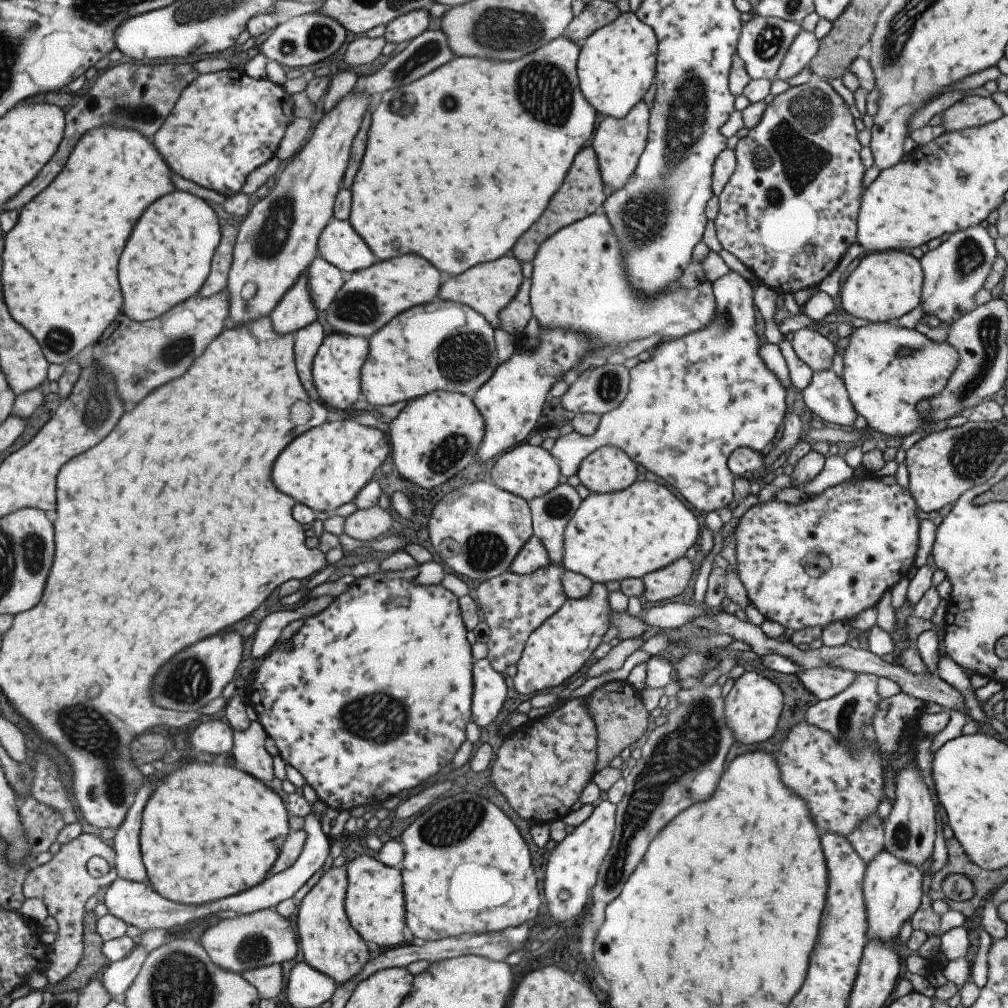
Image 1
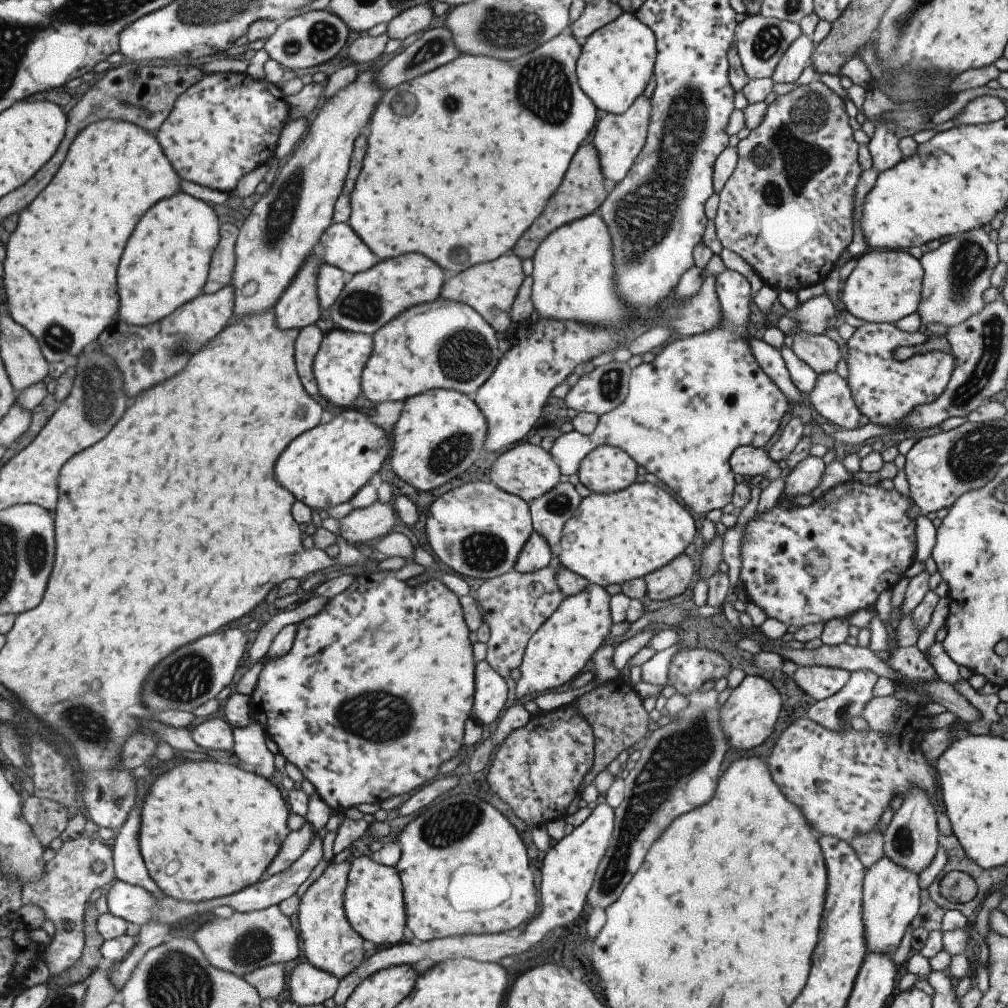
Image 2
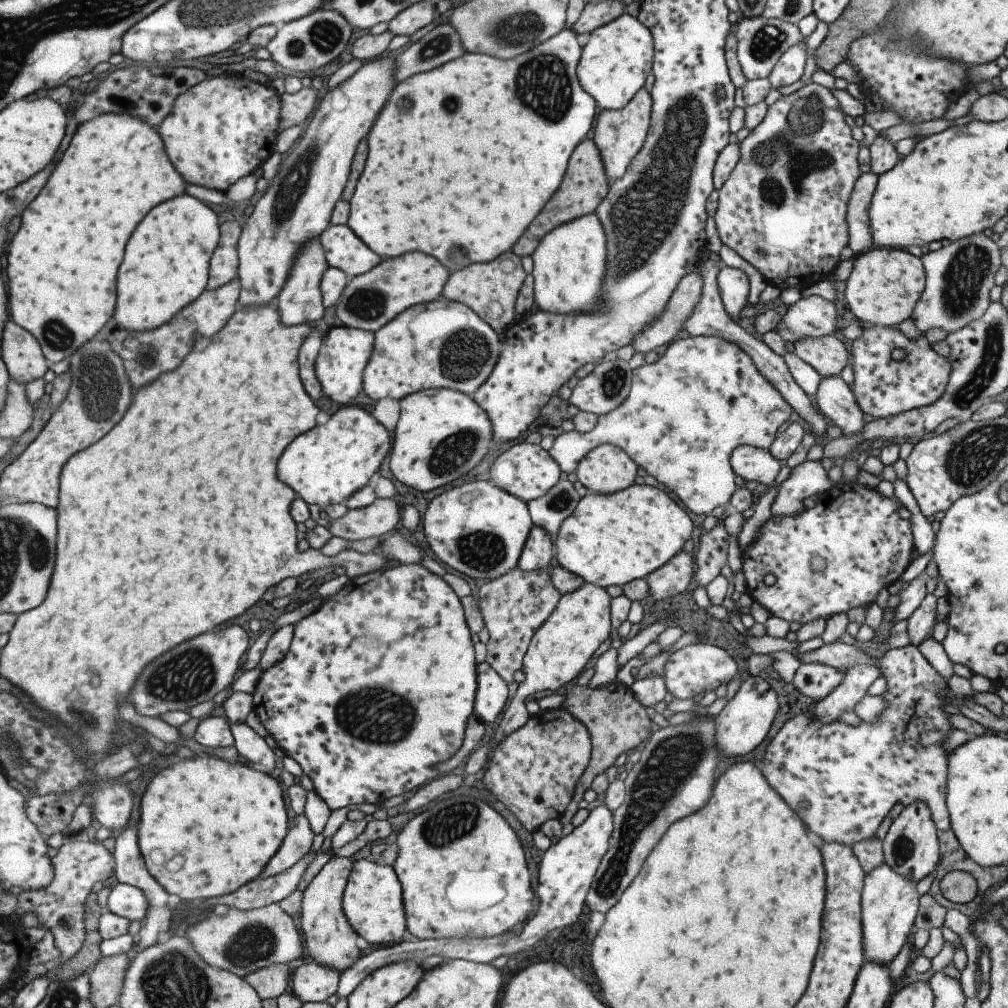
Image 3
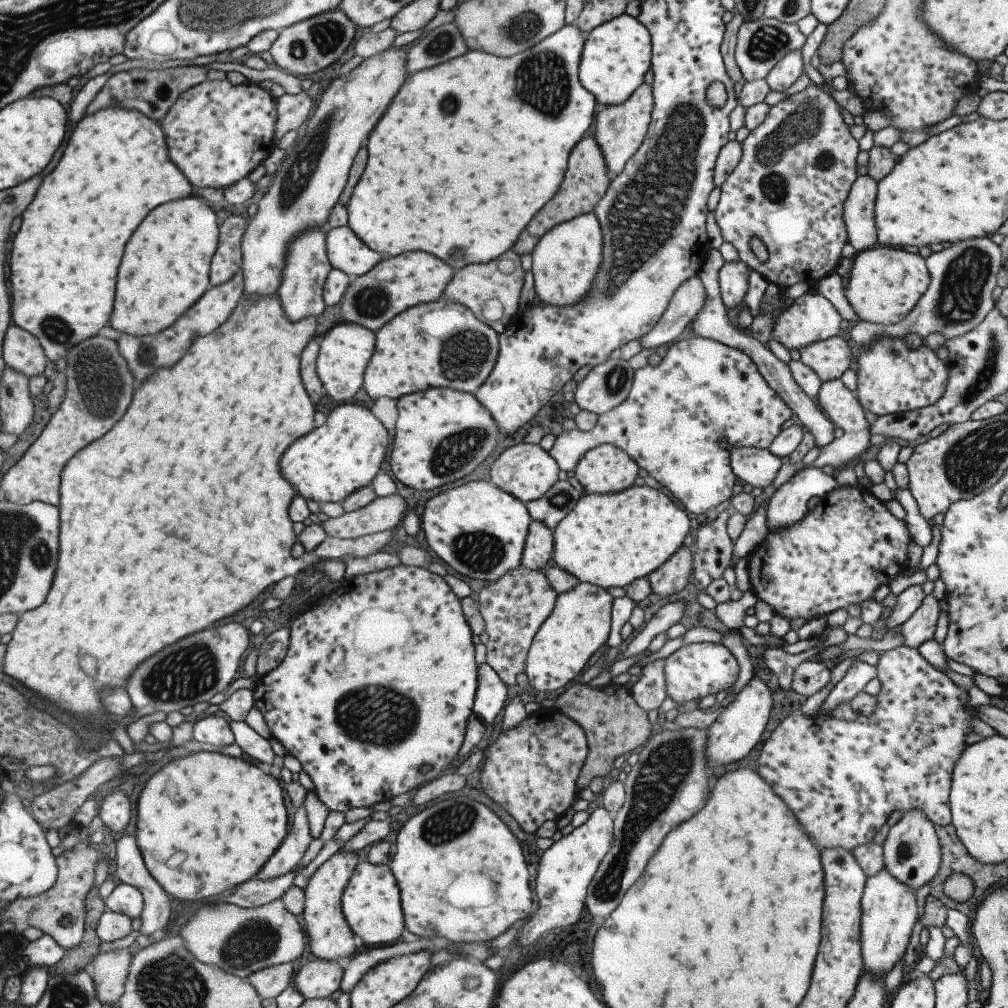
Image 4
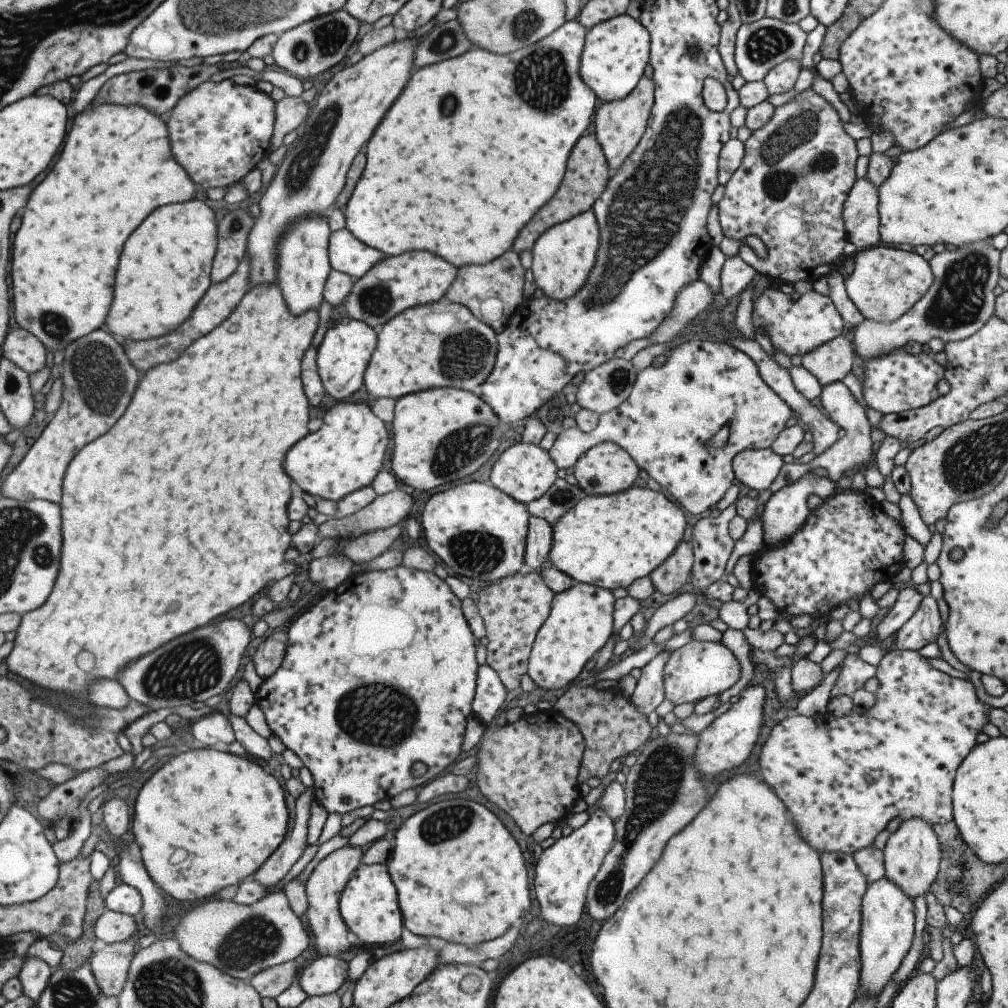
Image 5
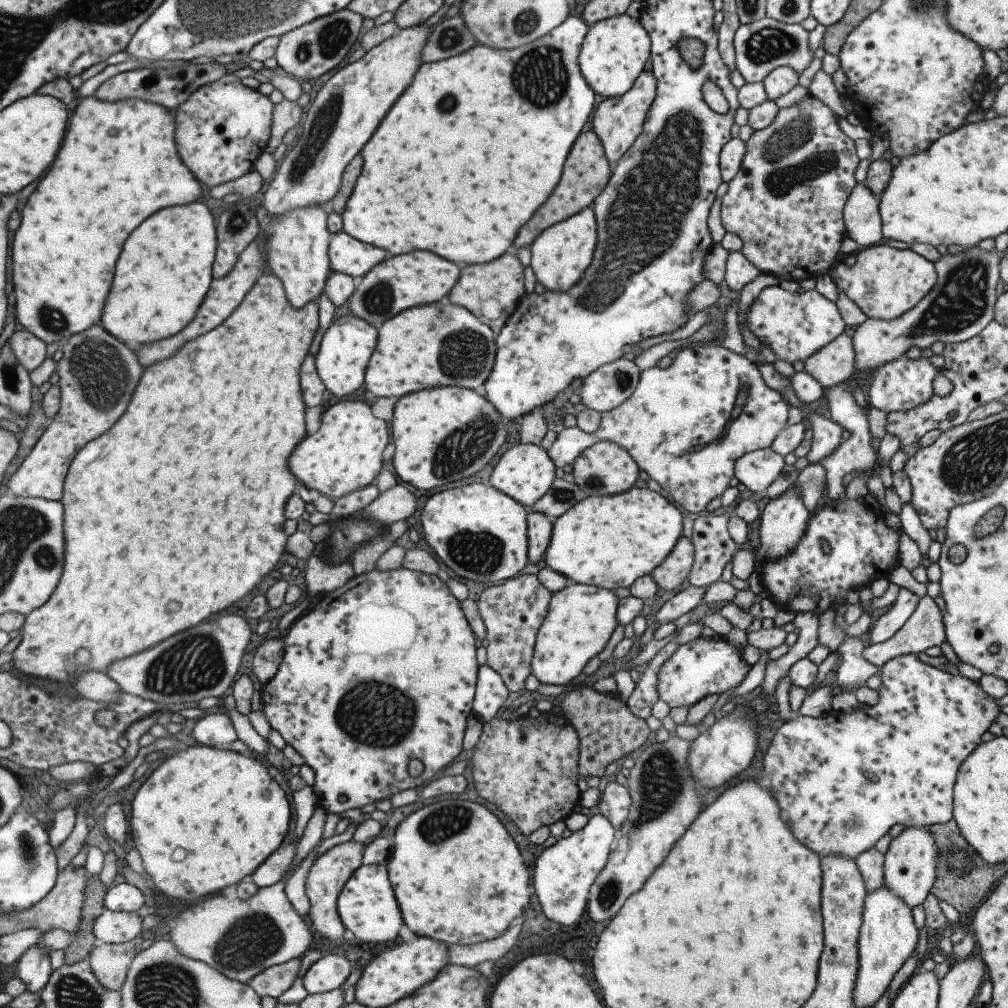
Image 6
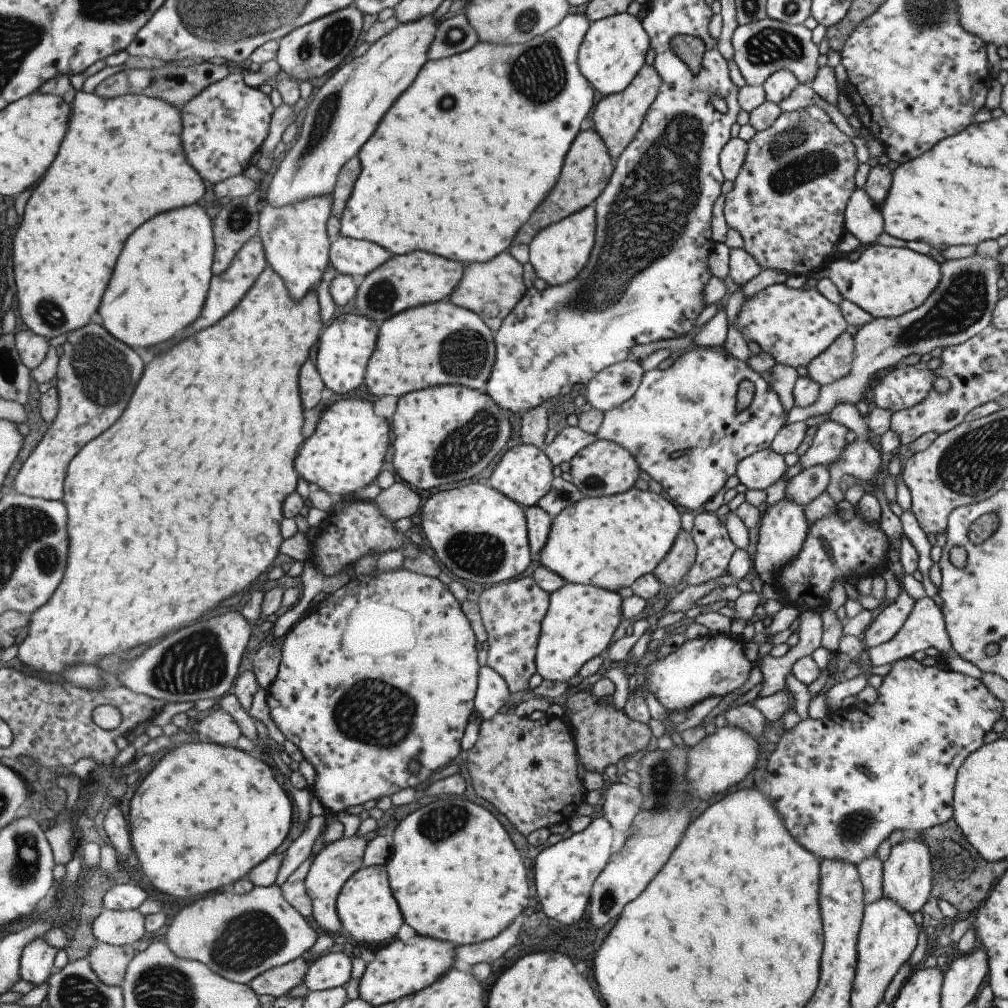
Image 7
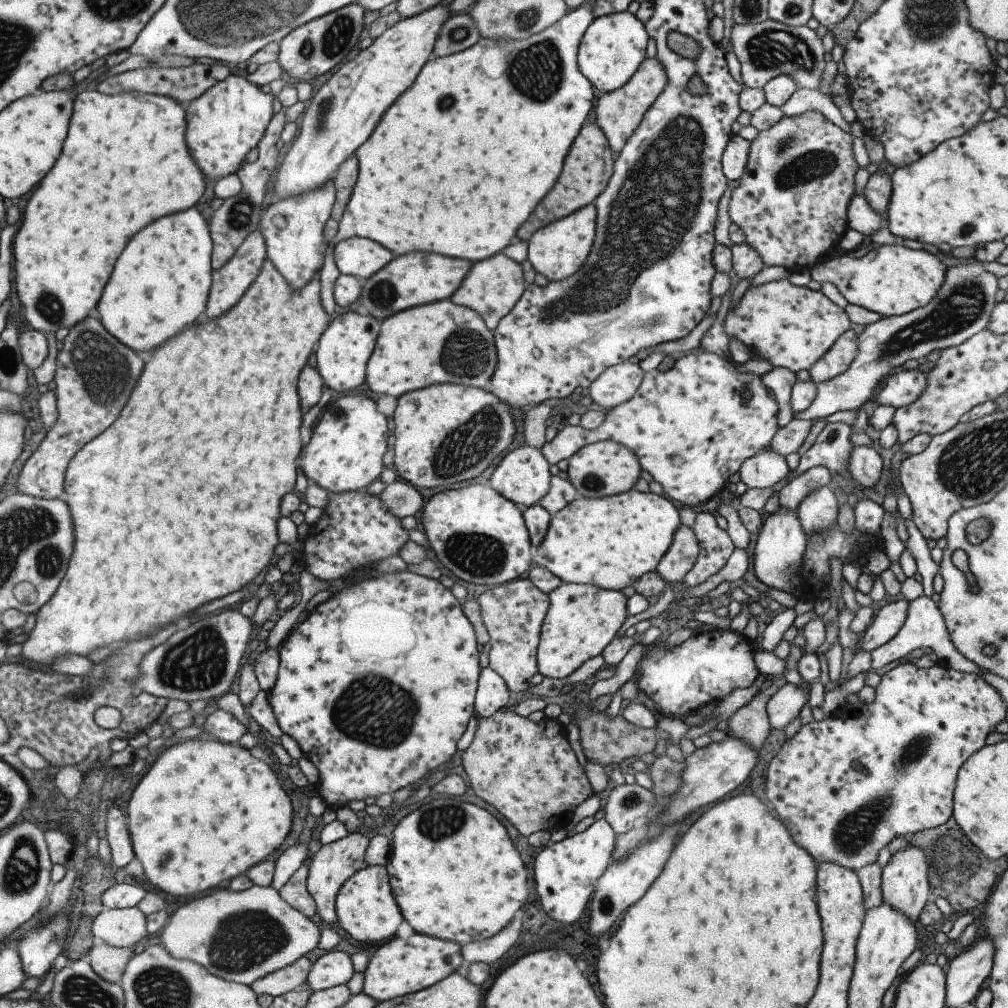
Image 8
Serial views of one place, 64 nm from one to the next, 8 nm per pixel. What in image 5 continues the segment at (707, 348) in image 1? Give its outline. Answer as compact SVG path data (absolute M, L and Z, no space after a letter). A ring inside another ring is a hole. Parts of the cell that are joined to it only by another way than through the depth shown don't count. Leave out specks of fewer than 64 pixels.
M737 255L725 258L720 272L720 292L727 299L739 296L757 273ZM687 340L679 346L675 346L671 350L671 354L667 357L666 362L660 368L646 367L639 372L636 372L636 377L629 393L629 396L616 406L614 409L598 415L597 426L591 432L581 432L577 427L571 427L563 429L555 438L551 448L548 450L548 455L555 463L555 466L559 468L571 468L575 464L575 461L583 454L587 449L592 446L598 445L600 442L609 441L617 446L620 446L627 454L633 459L633 462L642 468L648 474L649 478L653 478L655 482L681 506L682 510L697 516L701 512L705 512L712 504L716 504L717 501L723 496L723 493L731 485L731 480L734 478L734 472L732 471L733 457L741 451L748 451L749 449L766 449L777 438L777 435L785 428L788 418L793 414L792 410L779 398L778 394L775 394L774 390L771 390L759 376L755 363L740 350L734 349L724 342L711 342L711 340ZM721 426L727 426L728 437L724 446L721 448L713 448L709 444L711 437L721 430Z

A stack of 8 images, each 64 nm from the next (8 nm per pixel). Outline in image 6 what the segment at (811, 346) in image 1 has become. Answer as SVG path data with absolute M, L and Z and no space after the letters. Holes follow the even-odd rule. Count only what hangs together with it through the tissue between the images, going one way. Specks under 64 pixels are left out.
M841 333L836 339L813 353L803 362L804 371L809 373L823 389L829 389L851 378L854 372L854 347L851 337Z

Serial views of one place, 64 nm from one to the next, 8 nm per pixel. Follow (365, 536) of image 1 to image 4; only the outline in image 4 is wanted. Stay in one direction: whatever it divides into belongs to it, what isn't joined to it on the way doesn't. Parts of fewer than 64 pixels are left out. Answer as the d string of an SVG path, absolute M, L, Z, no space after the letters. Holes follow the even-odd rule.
M397 493L375 497L367 506L320 524L327 537L357 538L373 532L391 531L402 520L405 500Z

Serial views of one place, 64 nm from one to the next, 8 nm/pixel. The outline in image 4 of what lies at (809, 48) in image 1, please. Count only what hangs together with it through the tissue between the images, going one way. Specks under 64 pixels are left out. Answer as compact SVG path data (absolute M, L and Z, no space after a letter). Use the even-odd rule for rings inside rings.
M800 50L788 52L770 71L765 75L764 83L771 91L778 93L787 90L803 73Z

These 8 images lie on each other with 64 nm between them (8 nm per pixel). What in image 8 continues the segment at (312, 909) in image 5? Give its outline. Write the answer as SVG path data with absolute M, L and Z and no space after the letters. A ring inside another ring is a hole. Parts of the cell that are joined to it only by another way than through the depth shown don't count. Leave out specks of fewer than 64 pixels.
M349 833L335 842L321 845L319 850L311 856L306 876L306 889L314 900L317 914L327 926L333 926L336 922L334 898L339 887L359 869L367 866L364 854L368 845L367 836L360 833Z

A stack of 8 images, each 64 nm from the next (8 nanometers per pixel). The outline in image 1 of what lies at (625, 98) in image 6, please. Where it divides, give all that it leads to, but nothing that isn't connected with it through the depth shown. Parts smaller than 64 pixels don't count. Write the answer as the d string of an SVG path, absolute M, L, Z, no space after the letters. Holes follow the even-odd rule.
M642 100L636 102L627 114L620 119L605 117L593 131L591 142L594 150L601 180L616 191L635 170L638 156L643 152L648 135L648 109Z

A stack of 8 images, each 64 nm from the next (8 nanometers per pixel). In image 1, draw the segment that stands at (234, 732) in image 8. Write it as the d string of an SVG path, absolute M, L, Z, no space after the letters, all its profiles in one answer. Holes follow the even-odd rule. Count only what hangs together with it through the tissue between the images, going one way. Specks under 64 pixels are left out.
M221 720L201 722L191 730L188 737L193 751L208 752L209 754L226 754L232 747L232 728Z

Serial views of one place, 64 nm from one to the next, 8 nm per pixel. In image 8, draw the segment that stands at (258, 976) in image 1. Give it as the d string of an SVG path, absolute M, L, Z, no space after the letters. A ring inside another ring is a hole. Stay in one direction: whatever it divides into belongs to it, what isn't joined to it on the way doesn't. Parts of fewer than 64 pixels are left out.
M303 956L289 966L253 981L249 987L256 995L272 997L294 991L306 982L311 965L312 963Z

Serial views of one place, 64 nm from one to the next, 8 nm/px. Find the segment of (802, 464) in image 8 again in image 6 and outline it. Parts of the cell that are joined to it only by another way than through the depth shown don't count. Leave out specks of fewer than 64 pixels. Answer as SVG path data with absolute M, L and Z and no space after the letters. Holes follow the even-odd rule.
M809 407L803 408L806 418L810 422L812 439L809 452L806 454L808 464L819 463L829 456L841 442L843 429L831 419L814 413Z

